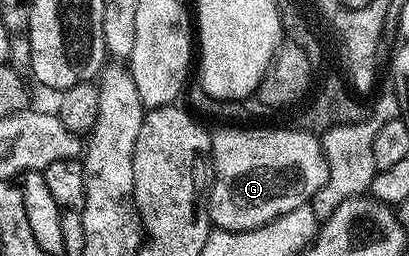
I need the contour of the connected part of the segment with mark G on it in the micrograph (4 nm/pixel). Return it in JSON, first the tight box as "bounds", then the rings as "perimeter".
{"bounds":[207,130,329,231],"perimeter":[[[296,130],[221,131],[212,136],[213,188],[207,210],[214,228],[254,231],[319,193],[329,176],[321,140],[312,131]]]}

